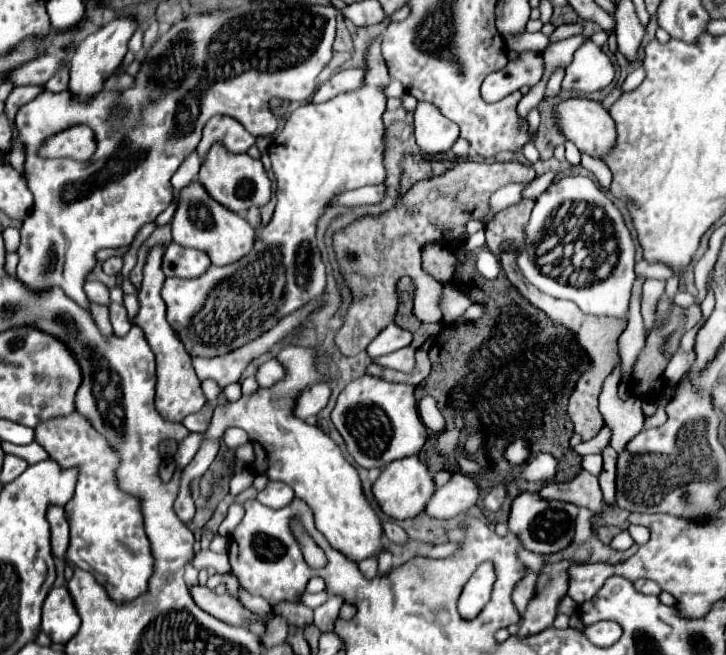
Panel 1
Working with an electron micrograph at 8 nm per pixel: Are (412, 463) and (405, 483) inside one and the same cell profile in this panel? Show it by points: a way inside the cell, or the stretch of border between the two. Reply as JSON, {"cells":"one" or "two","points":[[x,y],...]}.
{"cells":"one","points":[[412,473]]}

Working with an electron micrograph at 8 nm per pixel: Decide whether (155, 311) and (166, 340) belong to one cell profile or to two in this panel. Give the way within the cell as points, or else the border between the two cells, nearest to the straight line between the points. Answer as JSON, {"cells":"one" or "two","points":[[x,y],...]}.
{"cells":"one","points":[[163,325]]}

